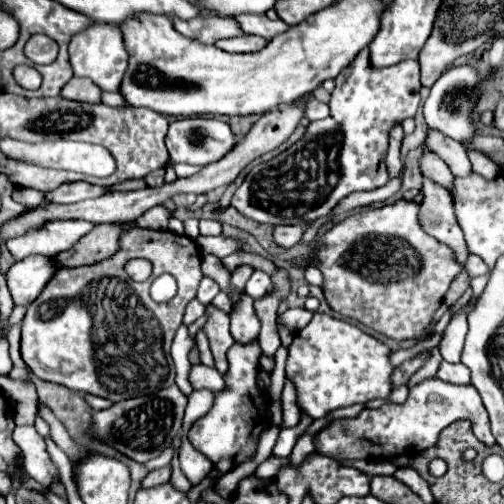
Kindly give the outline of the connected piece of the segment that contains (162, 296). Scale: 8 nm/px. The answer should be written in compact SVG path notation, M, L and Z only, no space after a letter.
M163 274L163 276L159 276L159 278L153 282L153 286L151 286L151 296L153 296L157 302L167 302L167 300L171 300L171 298L175 296L175 290L177 290L175 278L171 278L169 274Z

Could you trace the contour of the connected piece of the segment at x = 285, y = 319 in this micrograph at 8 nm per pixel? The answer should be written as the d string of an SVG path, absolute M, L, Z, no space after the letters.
M289 308L287 312L279 314L279 322L291 328L291 332L299 332L303 326L307 326L307 322L311 322L311 316L313 314L305 308Z

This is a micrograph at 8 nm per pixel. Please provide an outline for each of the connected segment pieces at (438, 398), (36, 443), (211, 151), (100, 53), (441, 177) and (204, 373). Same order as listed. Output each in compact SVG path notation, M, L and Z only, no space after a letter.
M431 378L425 380L421 384L417 384L415 388L409 390L409 398L403 406L395 406L395 404L383 404L375 410L363 410L357 418L351 420L339 420L329 424L327 428L323 428L317 436L317 450L321 454L333 456L333 458L373 458L373 456L381 456L381 458L393 458L399 454L419 454L431 446L437 444L439 434L443 428L447 428L451 422L457 420L469 420L473 426L473 434L485 444L485 446L493 446L495 438L489 430L489 418L487 418L487 410L483 410L483 402L477 394L477 390L473 386L455 386L455 384L447 384L439 378Z
M17 426L13 440L23 452L23 466L27 474L43 486L51 486L51 482L57 480L57 468L53 466L45 450L45 440L39 436L35 426Z
M185 118L185 120L171 122L169 134L165 138L165 146L169 150L171 162L207 166L207 164L223 158L223 154L227 154L227 150L231 150L231 146L235 146L235 138L231 134L231 128L217 118Z
M91 24L83 32L75 34L69 42L69 58L71 58L71 68L73 74L79 78L89 78L93 80L101 90L107 92L119 92L123 74L127 70L129 54L123 44L123 34L119 26L109 26L109 24Z
M425 152L423 158L419 160L419 166L421 166L421 172L423 176L427 178L435 178L435 182L443 182L443 186L447 186L447 190L451 192L451 170L447 168L447 164L433 152Z
M197 364L197 366L191 366L191 374L189 374L189 380L193 384L195 390L201 390L201 388L209 388L209 390L225 390L225 380L223 376L215 370L215 368L209 368L209 366L203 366L203 364Z

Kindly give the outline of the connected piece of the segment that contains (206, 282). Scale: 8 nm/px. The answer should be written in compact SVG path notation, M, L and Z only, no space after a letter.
M204 276L199 284L196 298L204 305L209 304L220 292L220 288L211 278Z

